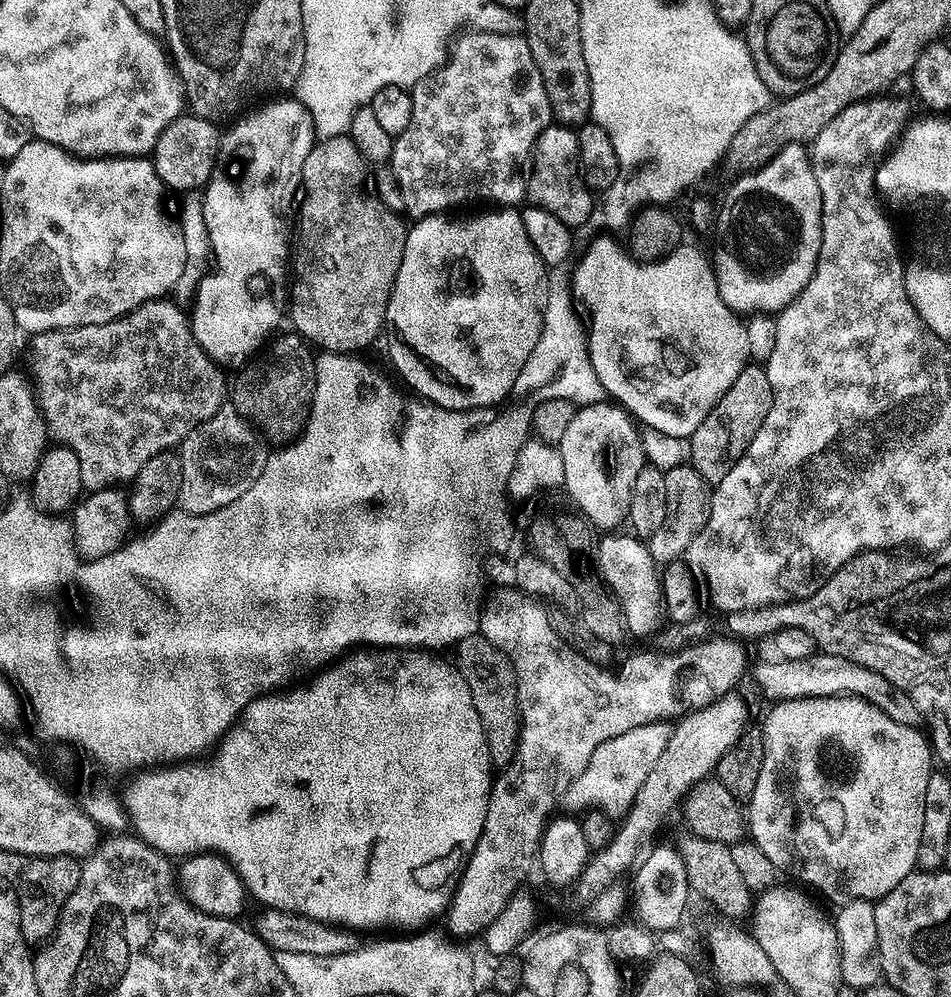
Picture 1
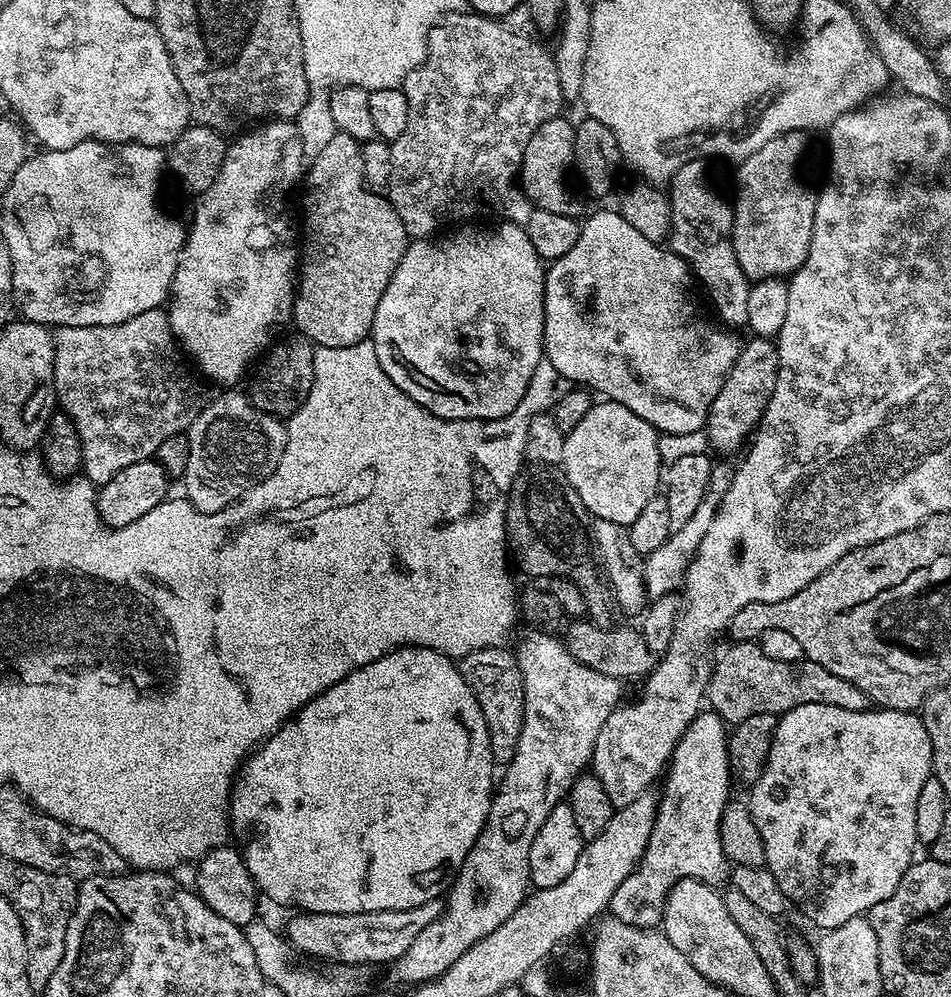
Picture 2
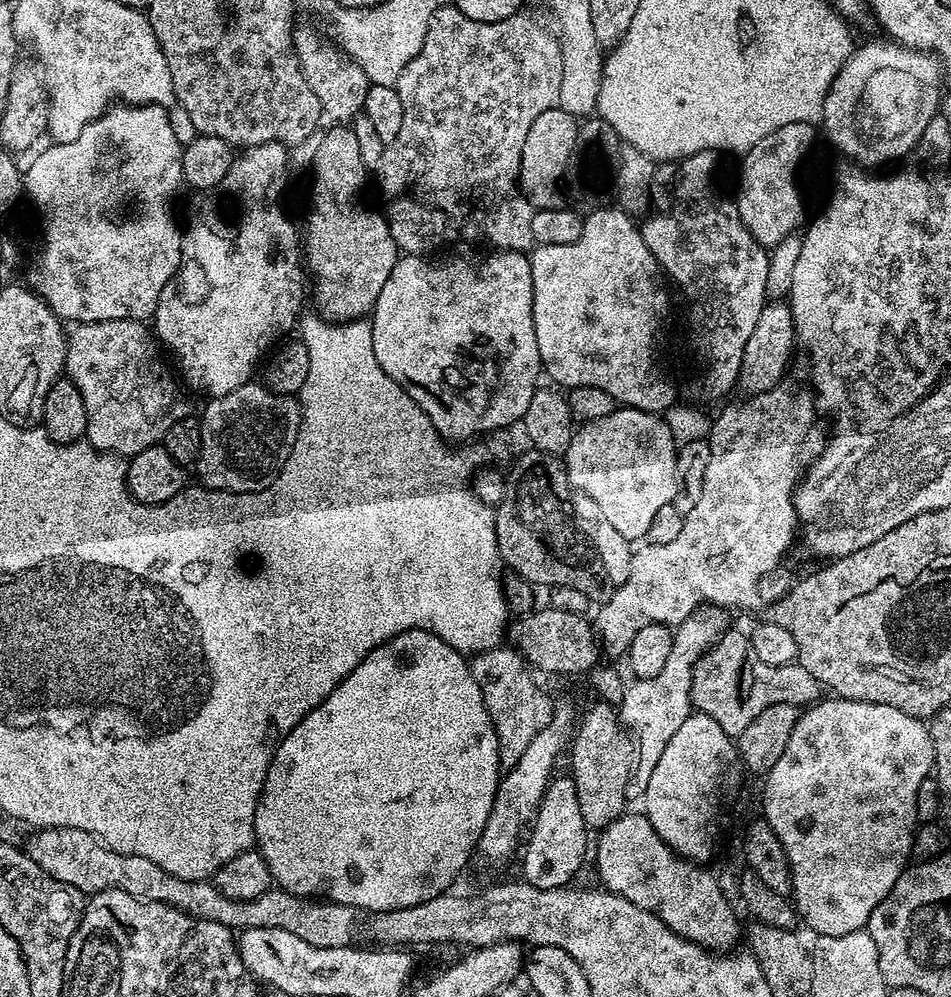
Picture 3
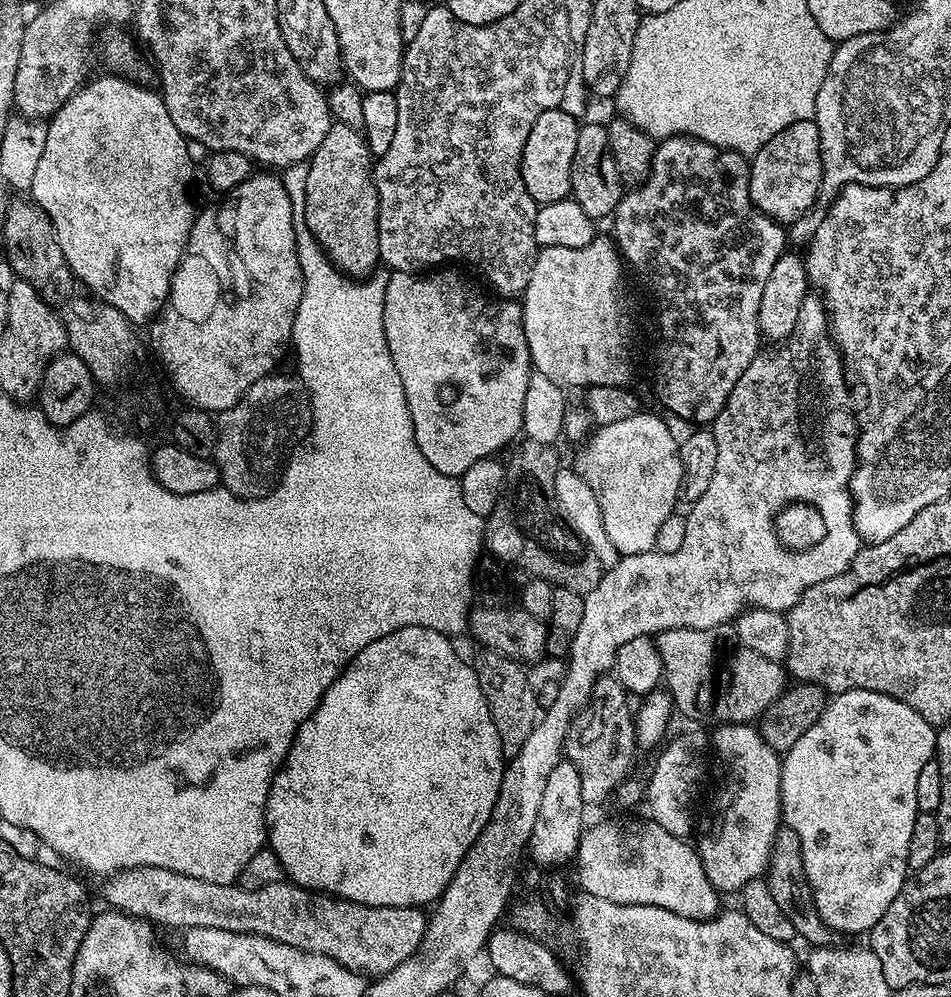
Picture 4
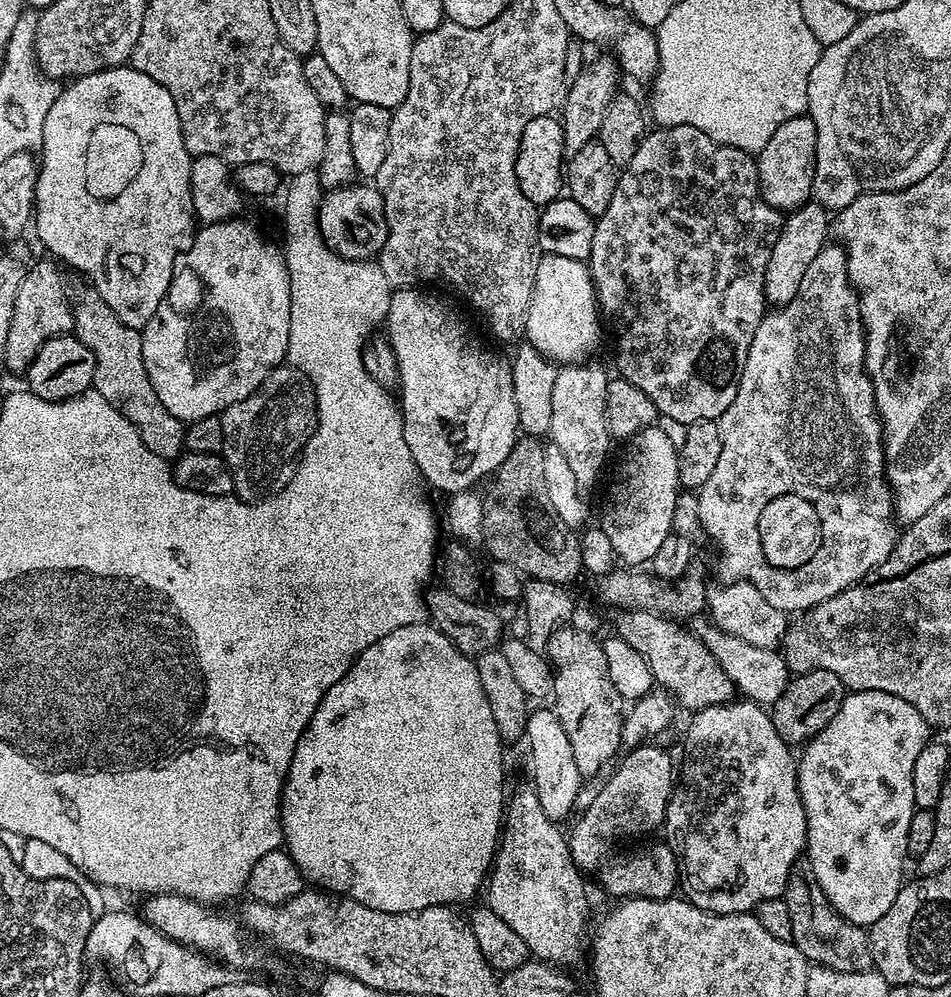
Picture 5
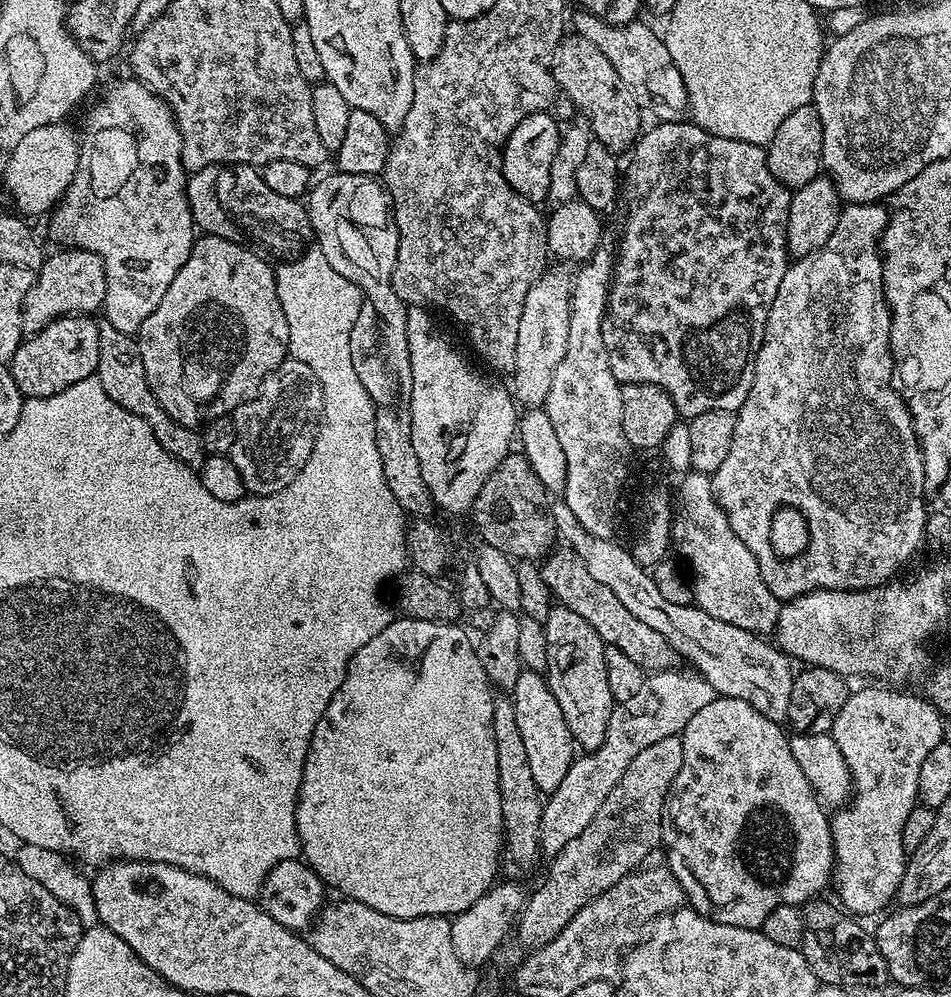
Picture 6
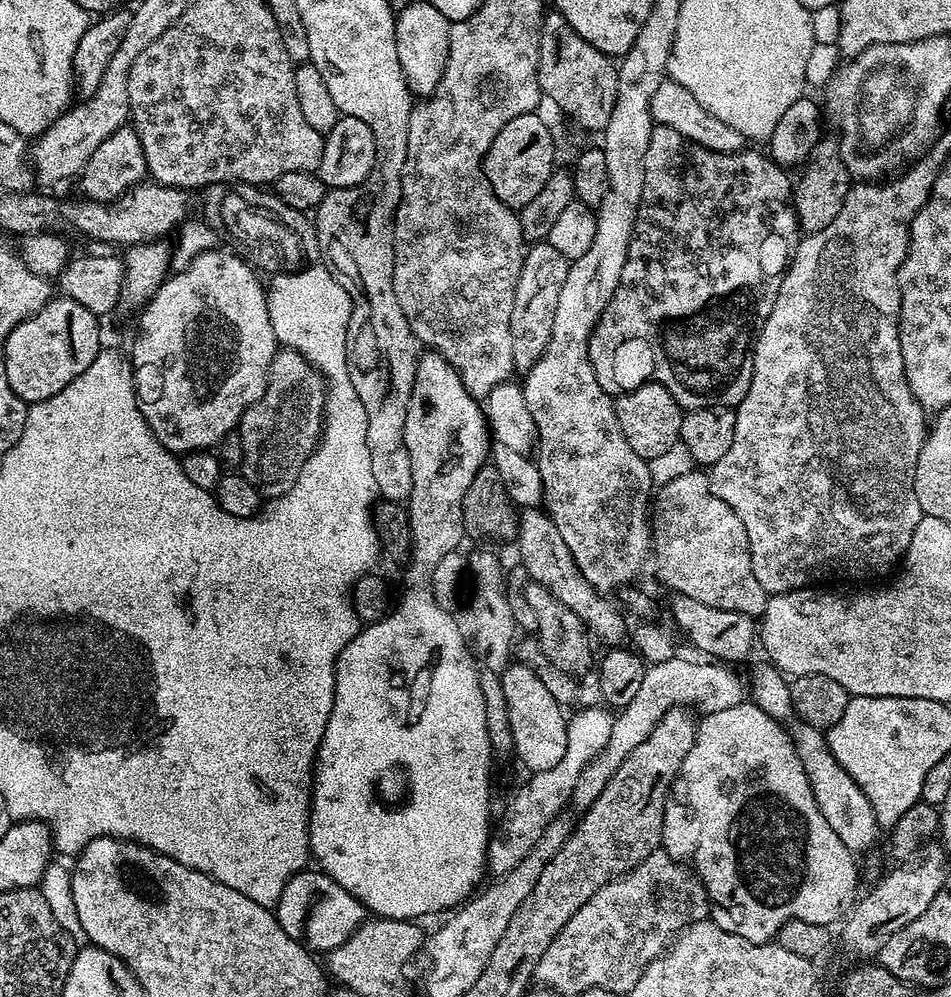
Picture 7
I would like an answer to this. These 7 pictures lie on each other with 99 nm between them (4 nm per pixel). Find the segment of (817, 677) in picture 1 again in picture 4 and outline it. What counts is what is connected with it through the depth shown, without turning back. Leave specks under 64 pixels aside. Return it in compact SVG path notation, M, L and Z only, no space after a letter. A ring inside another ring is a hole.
M731 623L706 630L668 628L657 632L654 639L658 654L662 654L663 683L675 711L692 720L708 720L713 716L720 724L752 724L759 721L786 687L785 669L740 643Z

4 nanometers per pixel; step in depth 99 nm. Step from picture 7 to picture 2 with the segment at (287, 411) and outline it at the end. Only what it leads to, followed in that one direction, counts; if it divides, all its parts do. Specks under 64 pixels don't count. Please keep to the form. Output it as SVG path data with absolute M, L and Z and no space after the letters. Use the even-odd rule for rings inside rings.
M224 390L221 396L207 401L194 422L187 428L188 453L186 470L182 477L183 495L196 507L197 512L217 512L240 499L254 486L258 486L278 466L286 446L288 429L279 416L258 410L243 391Z

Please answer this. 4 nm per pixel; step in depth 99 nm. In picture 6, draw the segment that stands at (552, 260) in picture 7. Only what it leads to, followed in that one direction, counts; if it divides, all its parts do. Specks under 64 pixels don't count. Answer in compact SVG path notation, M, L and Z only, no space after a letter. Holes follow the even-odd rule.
M549 266L530 286L526 302L522 304L522 319L518 322L518 347L514 353L514 370L510 374L510 391L517 405L525 409L538 408L550 392L550 382L558 362L566 356L566 342L570 334L568 315L572 301L572 282L574 279L567 267Z

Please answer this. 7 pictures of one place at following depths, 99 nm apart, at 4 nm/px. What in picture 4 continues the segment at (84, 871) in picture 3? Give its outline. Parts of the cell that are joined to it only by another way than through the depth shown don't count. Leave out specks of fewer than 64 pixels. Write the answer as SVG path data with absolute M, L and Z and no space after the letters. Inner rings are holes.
M146 866L145 868L124 868L122 871L107 877L108 885L104 888L104 896L109 900L113 909L126 912L130 916L139 916L141 919L155 924L165 924L168 928L183 930L186 928L213 928L214 930L230 930L242 934L258 934L271 940L282 942L286 946L294 946L298 950L306 950L310 954L322 954L326 958L334 958L342 966L346 966L355 972L364 973L365 977L375 978L384 976L394 970L396 966L402 966L402 962L412 959L412 955L419 951L424 943L424 932L428 929L428 916L420 908L399 908L398 906L366 906L358 902L341 900L339 896L329 896L326 892L309 892L307 888L299 888L291 882L281 882L262 886L258 890L246 890L236 884L219 884L218 882L202 882L202 878L190 878L190 874L178 874L174 870L162 870L158 866Z

